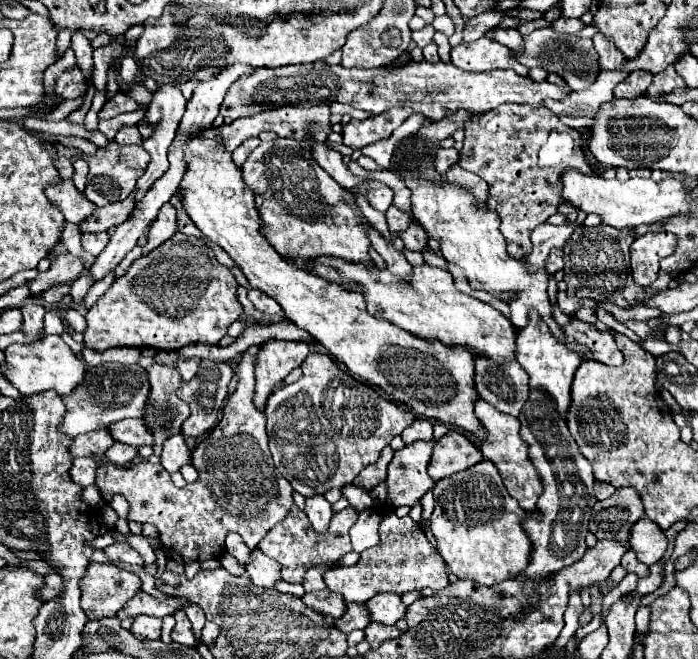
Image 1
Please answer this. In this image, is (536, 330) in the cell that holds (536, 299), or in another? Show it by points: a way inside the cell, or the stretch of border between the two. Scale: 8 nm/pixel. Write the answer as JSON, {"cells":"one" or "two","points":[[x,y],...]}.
{"cells":"two","points":[[517,330],[525,328],[529,321],[529,312],[534,310],[538,312],[541,320],[547,324],[553,336],[562,345],[566,345]]}

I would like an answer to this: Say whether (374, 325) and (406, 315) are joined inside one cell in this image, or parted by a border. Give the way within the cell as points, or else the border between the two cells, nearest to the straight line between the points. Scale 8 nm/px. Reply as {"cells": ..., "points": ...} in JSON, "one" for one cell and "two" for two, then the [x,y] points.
{"cells":"two","points":[[362,291],[367,310],[373,316],[381,315],[385,320],[395,324],[395,326],[403,328],[403,330],[421,338],[432,341],[438,340]]}

